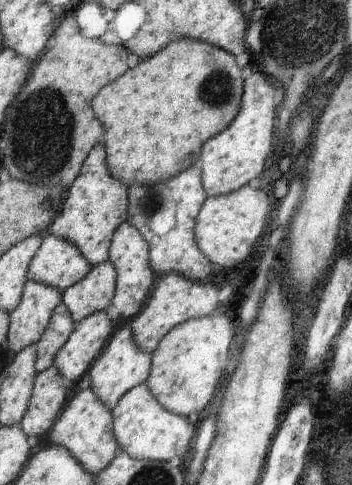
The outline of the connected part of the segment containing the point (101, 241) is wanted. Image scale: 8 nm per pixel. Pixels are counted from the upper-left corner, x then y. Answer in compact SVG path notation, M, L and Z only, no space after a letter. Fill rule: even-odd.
M101 140L87 157L82 166L82 174L70 186L67 200L63 203L63 212L59 213L59 218L48 228L48 233L77 245L93 268L110 260L110 246L115 231L128 222L129 208L129 187L111 174L106 146Z

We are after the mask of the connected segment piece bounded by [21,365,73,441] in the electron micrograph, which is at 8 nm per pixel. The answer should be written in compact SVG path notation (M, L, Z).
M55 365L37 374L30 407L21 422L29 440L36 440L53 428L68 404L67 388L71 385Z

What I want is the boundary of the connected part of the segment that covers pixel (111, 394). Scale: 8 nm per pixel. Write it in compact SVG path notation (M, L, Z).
M125 326L114 334L102 355L92 364L85 376L85 384L94 389L97 396L107 408L114 409L119 401L136 386L145 384L152 373L152 355L143 352L134 339L131 326Z

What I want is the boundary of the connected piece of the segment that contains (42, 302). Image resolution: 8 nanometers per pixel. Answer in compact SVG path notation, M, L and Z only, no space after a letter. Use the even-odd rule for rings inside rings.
M31 280L26 282L22 303L10 314L10 347L15 355L41 340L56 308L64 302L62 294L61 291L49 285Z

